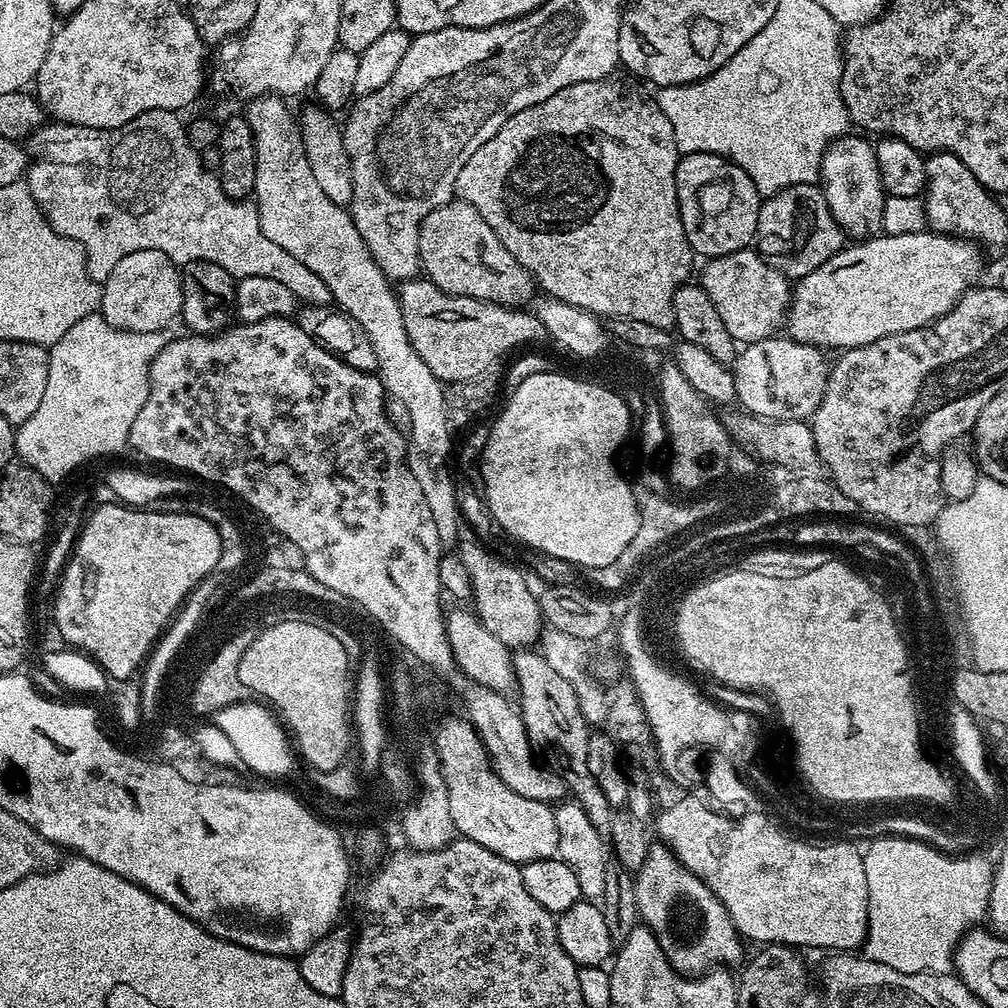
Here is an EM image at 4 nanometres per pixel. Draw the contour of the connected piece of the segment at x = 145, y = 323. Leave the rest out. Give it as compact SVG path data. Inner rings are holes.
M140 250L122 258L103 281L99 311L114 327L150 332L169 327L181 315L182 304L179 267L160 250Z

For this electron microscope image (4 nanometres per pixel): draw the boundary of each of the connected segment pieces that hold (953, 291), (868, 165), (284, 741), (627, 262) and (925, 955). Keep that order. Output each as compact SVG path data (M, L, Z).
M931 230L897 236L875 236L849 243L838 254L822 262L818 270L795 281L786 313L786 332L791 339L825 350L866 346L890 334L924 328L939 316L945 316L961 296L979 281L976 279L980 276L982 252L975 243Z
M852 135L839 136L828 147L822 158L818 184L830 206L834 222L843 230L845 237L864 238L873 231L872 227L876 228L881 223L886 193L882 186L873 141L863 135Z
M241 700L236 704L220 708L213 713L212 722L229 738L244 766L258 774L286 776L296 768L297 753L291 739L279 719L263 704L254 700Z
M613 74L601 80L590 82L574 82L558 94L550 94L542 102L534 106L526 106L526 110L518 110L518 114L510 117L490 138L490 142L482 142L474 154L470 154L470 162L458 170L458 178L454 182L455 199L466 202L486 218L490 230L498 234L502 246L516 256L516 261L526 269L541 289L545 288L549 297L585 308L587 312L601 318L619 318L621 320L637 320L650 322L650 326L671 329L676 323L674 310L674 294L686 283L692 272L694 253L682 226L682 214L678 206L678 190L676 189L676 167L682 155L678 142L674 138L674 126L670 126L670 118L656 105L655 99L640 93L639 83L631 84L628 80L619 80Z
M928 847L926 850L896 850L896 862L884 862L884 878L866 878L866 886L868 887L868 936L862 945L863 955L882 966L890 966L890 970L898 970L902 974L951 973L954 968L956 945L959 944L961 936L966 930L979 925L985 919L988 910L994 864L992 860L990 862L986 857L978 855L945 855L933 847Z

